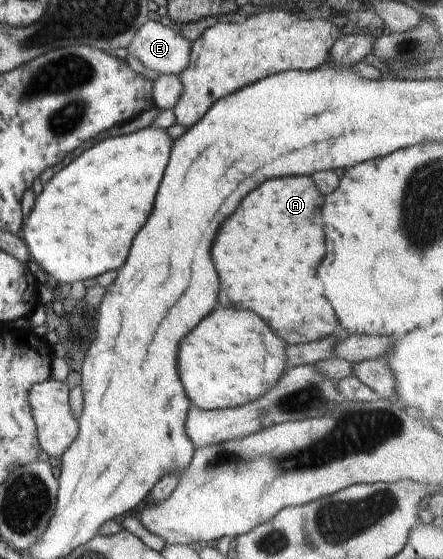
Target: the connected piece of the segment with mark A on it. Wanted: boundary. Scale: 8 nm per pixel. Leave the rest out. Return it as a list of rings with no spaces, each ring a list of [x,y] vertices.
[[[311,177],[279,178],[249,192],[235,214],[221,226],[211,248],[211,260],[219,274],[219,305],[256,312],[287,345],[300,345],[327,338],[339,326],[333,306],[321,292],[317,270],[325,258],[325,231],[319,226],[324,196]]]

